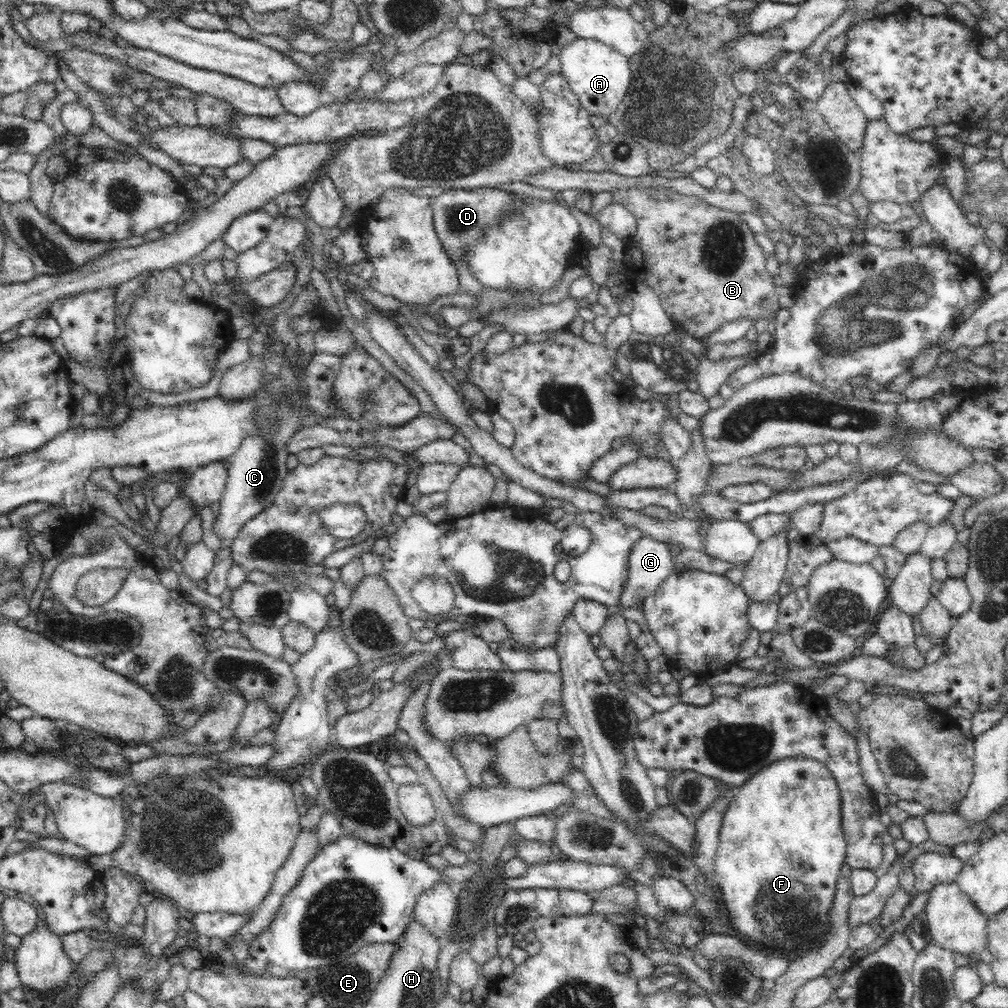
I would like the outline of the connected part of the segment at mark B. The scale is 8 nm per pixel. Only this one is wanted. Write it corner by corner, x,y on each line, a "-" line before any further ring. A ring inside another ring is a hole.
622,188
622,190
612,190
614,195
614,203
620,203
631,212
637,221
635,226
636,230
633,234
633,239
640,252
644,254
644,270
633,278
635,281
646,281
650,287
656,290
658,297
660,297
660,303
662,308
668,316
671,318
674,327
684,329
692,335
693,338
704,338
708,336
710,332
718,330
718,327
722,326
726,322
734,322
734,320
742,320
747,318
752,320
752,324
758,320
772,320
777,315
777,312
781,309
780,303
778,303
778,295
776,295
776,285
774,285
773,278
766,271
766,253
760,247
760,244
754,239
754,232
750,229
750,226
746,224
746,220
742,219
740,215
720,210
706,204
703,200
696,198
695,196
686,196
685,194
678,194
675,190
668,190
667,188

